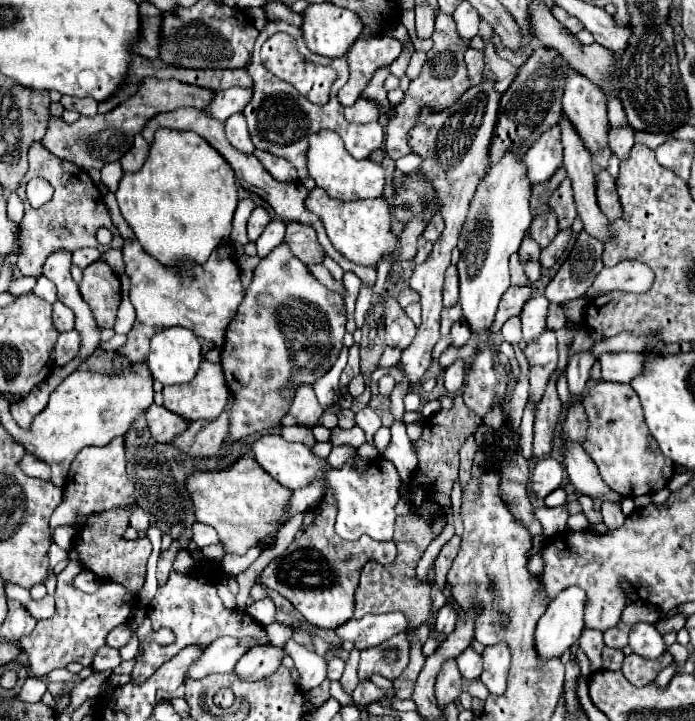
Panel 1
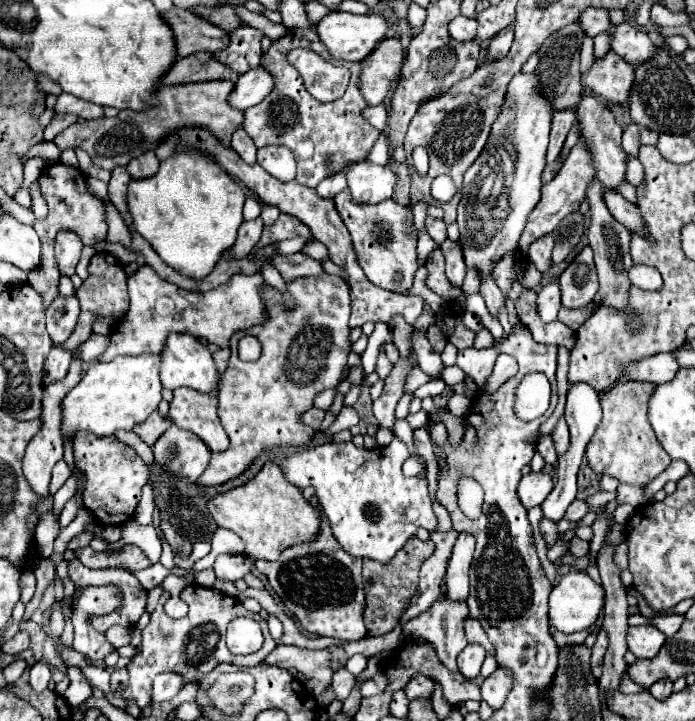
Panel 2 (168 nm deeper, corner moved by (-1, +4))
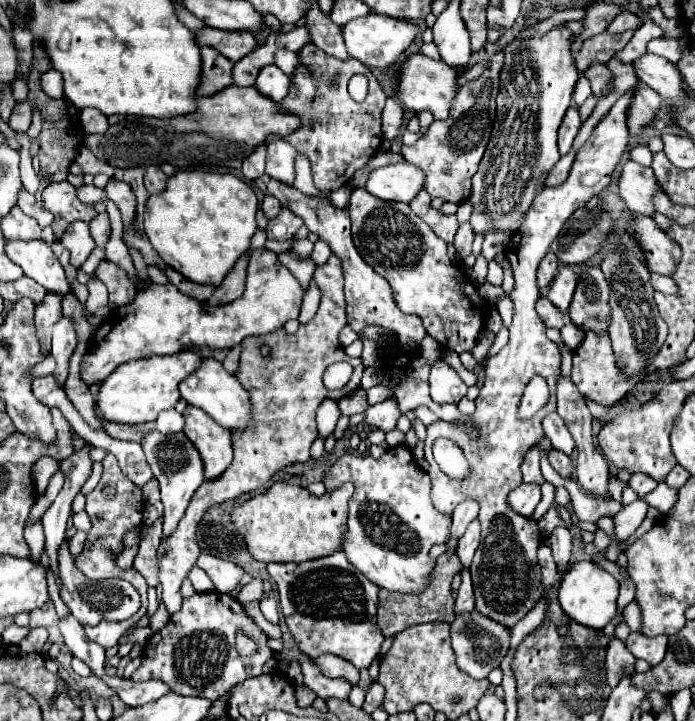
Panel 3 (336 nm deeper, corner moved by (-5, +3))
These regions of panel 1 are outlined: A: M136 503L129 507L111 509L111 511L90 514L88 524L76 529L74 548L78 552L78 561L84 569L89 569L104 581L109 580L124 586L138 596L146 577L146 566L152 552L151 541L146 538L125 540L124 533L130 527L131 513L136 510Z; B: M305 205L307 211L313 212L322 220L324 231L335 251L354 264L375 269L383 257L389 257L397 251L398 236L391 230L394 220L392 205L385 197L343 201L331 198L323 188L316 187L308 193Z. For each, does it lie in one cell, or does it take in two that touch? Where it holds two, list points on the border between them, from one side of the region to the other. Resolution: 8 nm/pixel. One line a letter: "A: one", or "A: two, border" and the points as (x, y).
A: one
B: one

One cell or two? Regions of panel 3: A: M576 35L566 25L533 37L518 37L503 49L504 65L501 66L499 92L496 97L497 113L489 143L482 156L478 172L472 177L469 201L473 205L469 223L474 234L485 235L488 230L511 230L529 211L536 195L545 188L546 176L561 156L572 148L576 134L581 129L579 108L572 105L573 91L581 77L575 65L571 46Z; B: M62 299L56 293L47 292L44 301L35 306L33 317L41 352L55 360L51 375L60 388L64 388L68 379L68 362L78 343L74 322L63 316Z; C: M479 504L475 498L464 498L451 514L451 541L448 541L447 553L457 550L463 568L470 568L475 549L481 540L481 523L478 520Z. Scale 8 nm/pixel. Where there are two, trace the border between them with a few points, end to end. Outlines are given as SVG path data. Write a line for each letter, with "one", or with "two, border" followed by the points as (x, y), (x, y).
A: two, border (571, 104), (565, 110), (556, 133), (556, 146), (561, 155)
B: two, border (63, 316), (52, 326), (51, 355)
C: two, border (477, 518), (474, 518), (467, 525), (458, 538), (457, 549)

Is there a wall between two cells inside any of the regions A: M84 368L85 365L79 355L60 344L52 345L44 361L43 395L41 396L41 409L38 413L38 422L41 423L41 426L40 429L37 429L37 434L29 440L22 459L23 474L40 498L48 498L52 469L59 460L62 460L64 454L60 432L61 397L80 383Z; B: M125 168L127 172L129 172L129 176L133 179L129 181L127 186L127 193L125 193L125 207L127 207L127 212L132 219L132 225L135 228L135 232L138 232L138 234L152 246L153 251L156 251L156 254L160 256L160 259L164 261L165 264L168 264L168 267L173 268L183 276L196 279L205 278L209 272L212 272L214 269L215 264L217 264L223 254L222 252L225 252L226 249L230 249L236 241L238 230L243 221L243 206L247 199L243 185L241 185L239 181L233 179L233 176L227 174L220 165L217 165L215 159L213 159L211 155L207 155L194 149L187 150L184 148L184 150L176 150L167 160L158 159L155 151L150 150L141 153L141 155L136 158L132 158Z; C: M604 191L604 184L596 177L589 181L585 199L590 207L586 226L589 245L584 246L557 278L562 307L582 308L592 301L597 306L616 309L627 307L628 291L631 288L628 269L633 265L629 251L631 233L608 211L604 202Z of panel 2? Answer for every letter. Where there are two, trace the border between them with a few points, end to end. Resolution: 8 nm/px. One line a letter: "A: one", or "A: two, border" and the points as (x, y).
A: two, border (74, 354), (68, 364), (67, 371), (59, 379), (56, 378), (43, 385)
B: two, border (161, 160), (158, 169), (153, 174), (133, 179)
C: two, border (589, 244), (593, 252), (593, 262), (598, 279), (594, 300)

